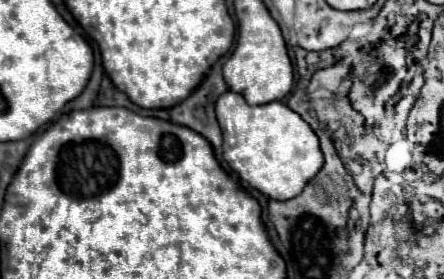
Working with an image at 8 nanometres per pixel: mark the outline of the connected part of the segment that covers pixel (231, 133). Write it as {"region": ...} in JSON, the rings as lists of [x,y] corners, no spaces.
{"region":[[[224,92],[216,102],[216,118],[224,136],[224,160],[244,182],[272,200],[290,200],[324,166],[320,140],[298,112],[282,102],[250,106],[238,92]]]}

